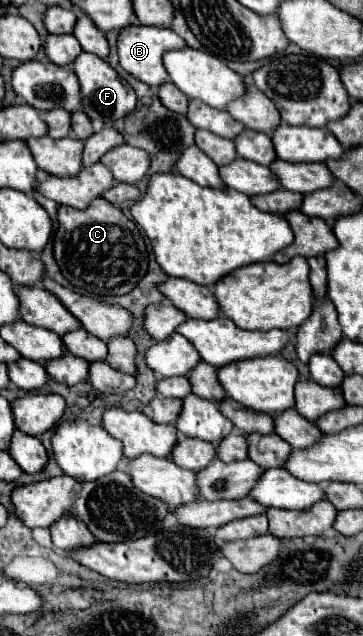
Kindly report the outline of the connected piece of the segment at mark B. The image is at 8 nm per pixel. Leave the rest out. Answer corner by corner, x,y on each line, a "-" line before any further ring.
131,24
123,28
117,34
117,56
119,56
119,66
135,76
137,80
157,88
167,80
167,70
163,66
163,52
165,50
181,50
185,48
185,40
181,40
171,28
163,26
141,26
141,24

